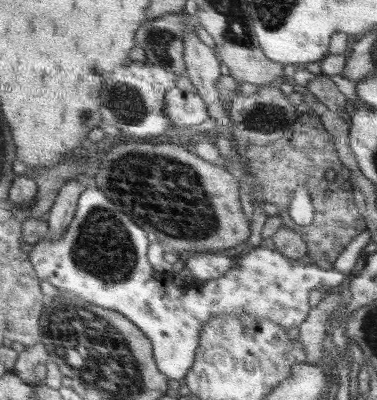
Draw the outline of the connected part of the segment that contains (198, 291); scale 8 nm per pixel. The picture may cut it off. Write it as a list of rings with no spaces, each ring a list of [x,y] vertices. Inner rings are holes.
[[[91,185],[79,196],[75,215],[65,233],[58,240],[45,237],[30,245],[29,259],[40,281],[128,316],[152,340],[160,372],[178,381],[192,370],[200,333],[216,315],[246,313],[270,319],[289,331],[310,314],[307,299],[313,289],[326,292],[346,278],[335,268],[325,270],[298,260],[291,263],[282,253],[262,244],[243,257],[235,257],[236,264],[224,276],[202,283],[194,279],[179,286],[172,281],[172,271],[156,270],[147,261],[147,245],[145,230],[135,225],[103,191]]]

